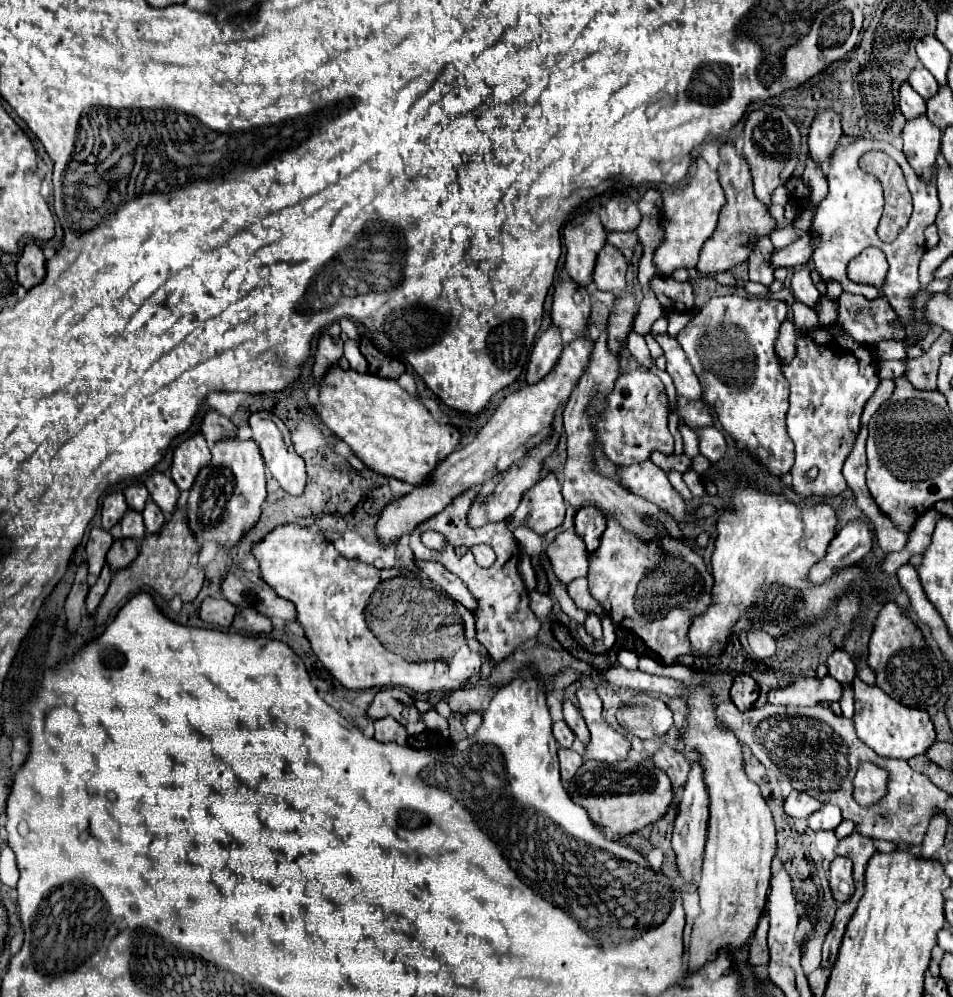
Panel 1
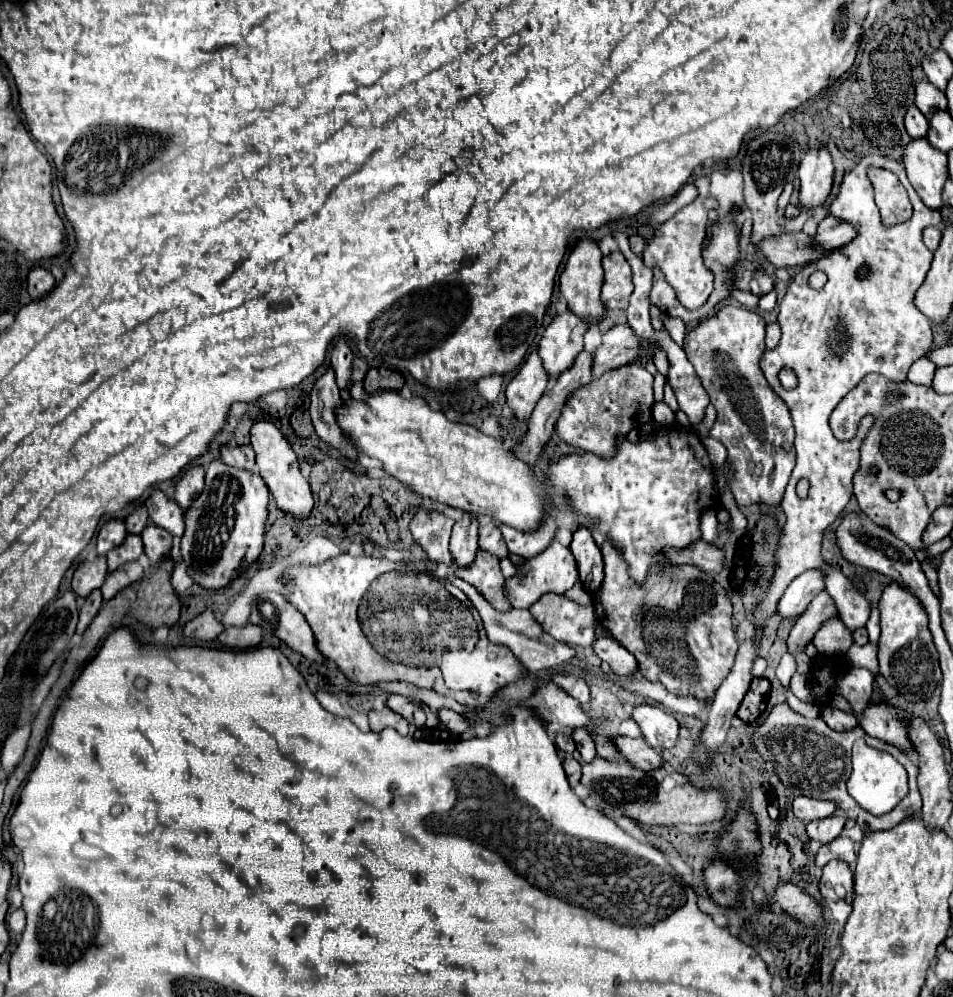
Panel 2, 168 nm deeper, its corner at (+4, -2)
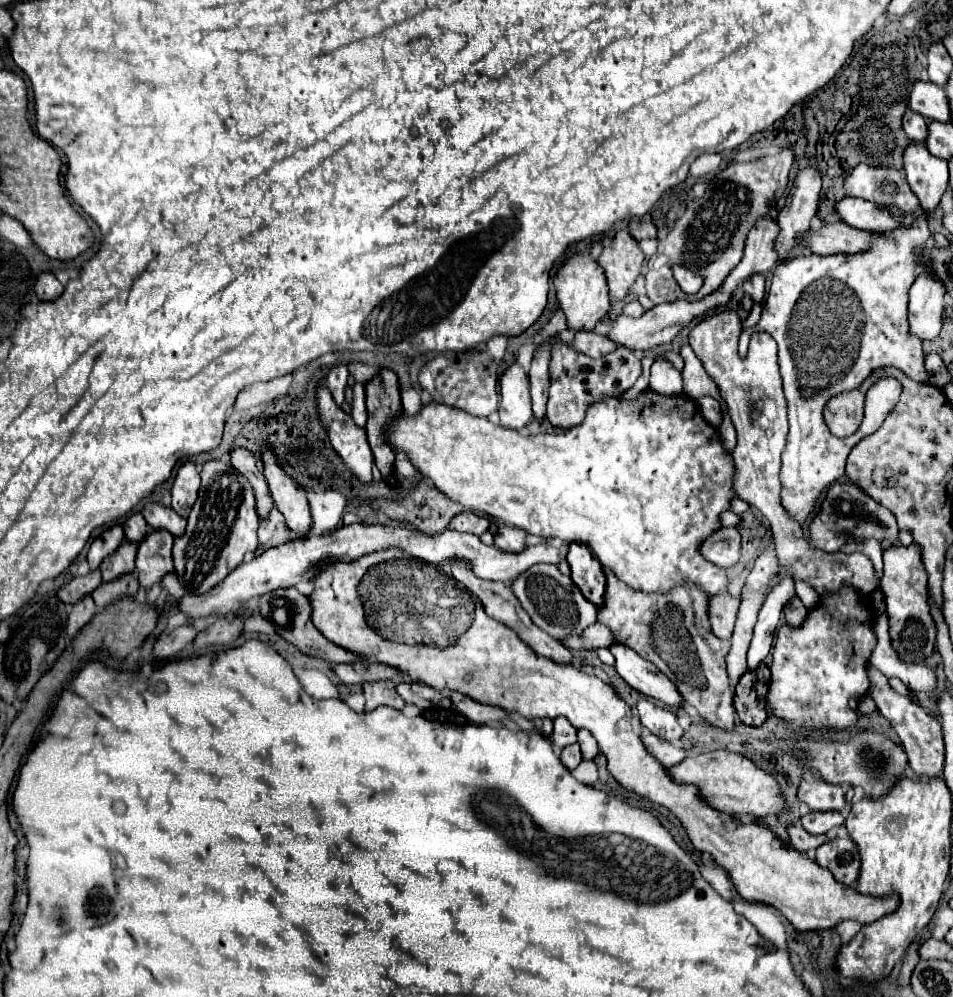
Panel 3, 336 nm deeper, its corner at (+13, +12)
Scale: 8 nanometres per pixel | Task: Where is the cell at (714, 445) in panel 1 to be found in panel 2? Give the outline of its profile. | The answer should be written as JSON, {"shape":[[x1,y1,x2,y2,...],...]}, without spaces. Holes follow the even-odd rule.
{"shape":[[706,437,702,443,704,443,706,451,708,451,708,457,710,457,712,465,720,467,726,461,726,447,718,439,714,439,714,437]]}

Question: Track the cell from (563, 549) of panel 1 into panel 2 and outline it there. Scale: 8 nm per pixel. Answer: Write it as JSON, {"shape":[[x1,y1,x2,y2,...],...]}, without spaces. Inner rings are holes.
{"shape":[[552,541,542,553,538,553,536,557,524,563,524,577,522,577,522,569,518,577,520,577,520,583,516,587,514,587,514,577,508,579,508,597,512,599,512,607,528,609,532,603,536,603,546,593,564,595,578,581,578,565,568,547,564,547,558,541]]}

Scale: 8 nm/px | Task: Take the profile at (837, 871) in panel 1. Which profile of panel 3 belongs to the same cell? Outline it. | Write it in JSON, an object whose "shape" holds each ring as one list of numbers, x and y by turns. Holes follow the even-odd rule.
{"shape":[[833,837,817,847,817,863,833,873,843,885,855,885,859,877,859,849,851,837]]}

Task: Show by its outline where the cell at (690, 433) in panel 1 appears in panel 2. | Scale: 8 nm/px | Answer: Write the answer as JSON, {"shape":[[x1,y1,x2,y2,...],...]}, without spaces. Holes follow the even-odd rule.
{"shape":[[663,401,655,404,652,407,652,415,656,423,661,426,672,425,675,420,675,413]]}

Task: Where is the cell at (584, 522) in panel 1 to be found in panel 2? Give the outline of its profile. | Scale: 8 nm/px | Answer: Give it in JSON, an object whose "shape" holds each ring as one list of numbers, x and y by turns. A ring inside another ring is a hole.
{"shape":[[580,525,574,531,570,551,576,557,580,581,584,583,588,593,596,591,596,587,600,587,600,579,604,575,602,573,602,553,600,553,600,547,596,545,596,541,594,541,588,527]]}

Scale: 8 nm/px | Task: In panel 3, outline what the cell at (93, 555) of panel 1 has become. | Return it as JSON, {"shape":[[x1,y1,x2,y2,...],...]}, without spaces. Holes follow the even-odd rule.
{"shape":[[91,571,87,577,75,577,71,583,67,583,63,589,59,589,59,601,75,605,83,597,91,595,101,585,99,571]]}

